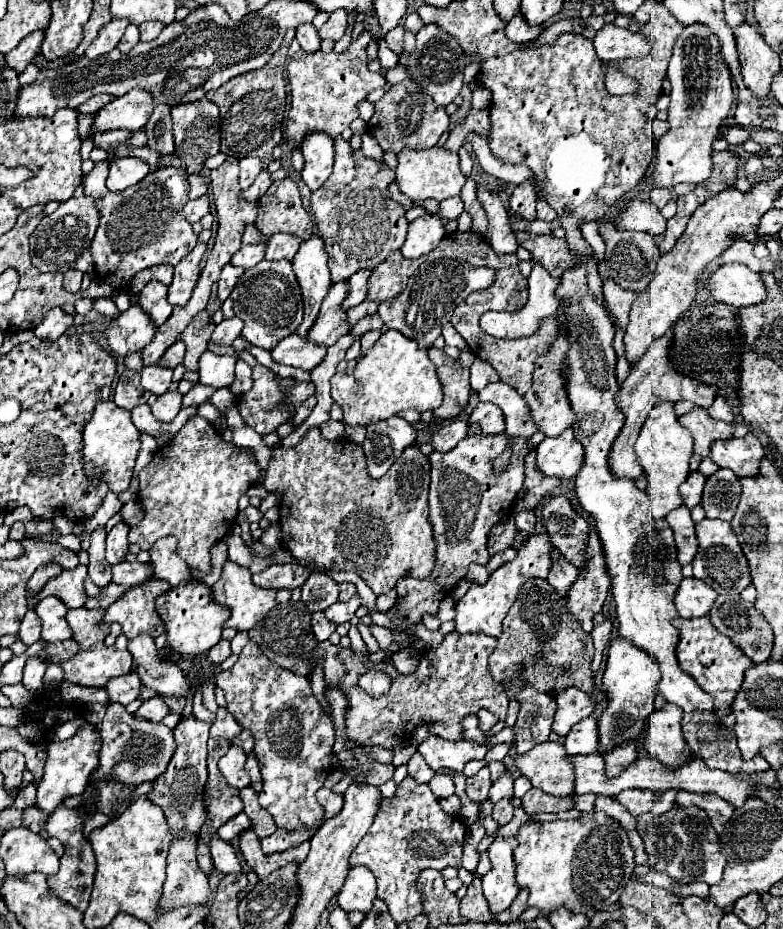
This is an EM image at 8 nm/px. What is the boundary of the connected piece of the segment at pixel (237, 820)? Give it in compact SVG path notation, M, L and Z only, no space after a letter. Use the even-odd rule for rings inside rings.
M242 811L242 813L238 813L232 821L224 823L224 825L218 829L218 835L220 835L224 841L236 841L236 839L240 837L240 833L242 833L244 829L248 829L248 825L250 825L250 819L248 819L248 815Z

